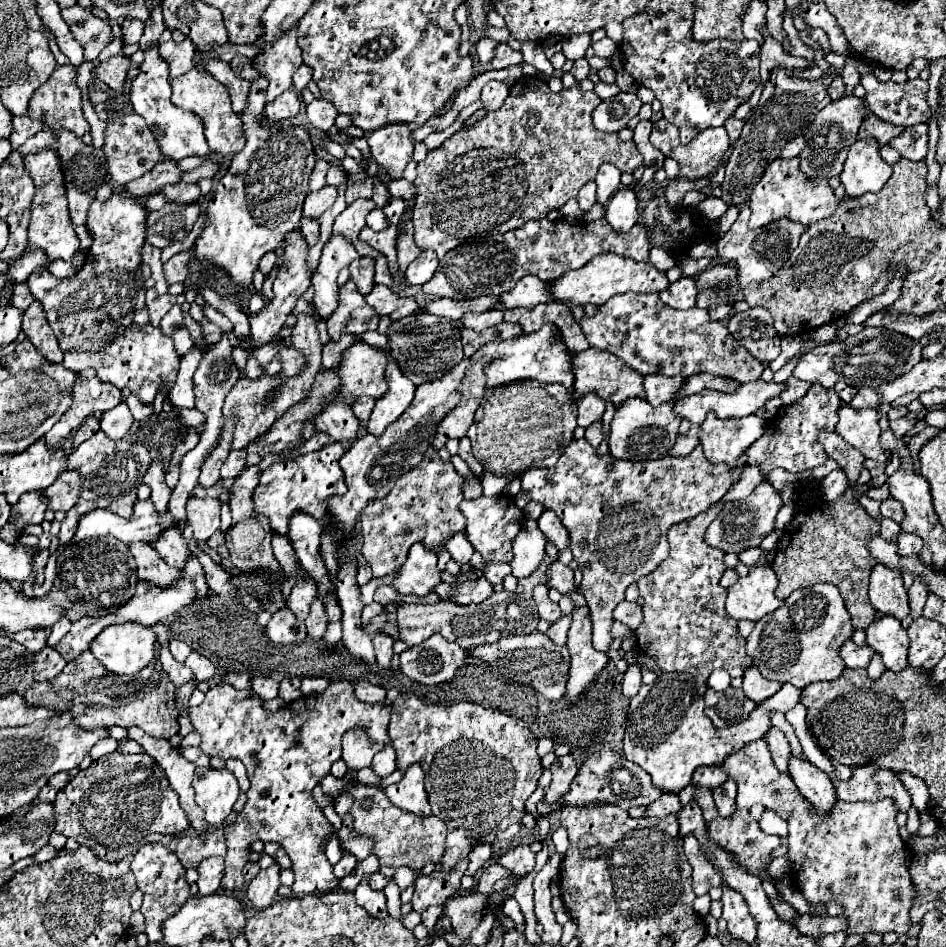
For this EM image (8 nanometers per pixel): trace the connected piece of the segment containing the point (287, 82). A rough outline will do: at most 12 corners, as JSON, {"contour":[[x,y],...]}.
{"contour":[[296,29],[264,47],[256,67],[268,77],[266,99],[292,87],[302,65]]}

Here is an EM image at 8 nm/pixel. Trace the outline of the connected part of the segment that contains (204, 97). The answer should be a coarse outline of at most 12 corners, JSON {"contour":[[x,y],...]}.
{"contour":[[192,69],[172,85],[172,103],[196,113],[212,151],[244,147],[226,85]]}

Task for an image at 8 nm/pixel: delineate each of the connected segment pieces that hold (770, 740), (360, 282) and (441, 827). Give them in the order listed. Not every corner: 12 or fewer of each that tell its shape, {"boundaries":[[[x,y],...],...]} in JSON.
{"boundaries":[[[770,727],[764,735],[776,767],[788,773],[790,745],[784,733]],[[360,257],[350,265],[358,291],[374,285],[374,259]],[[354,783],[354,833],[374,841],[380,873],[440,863],[446,825]]]}

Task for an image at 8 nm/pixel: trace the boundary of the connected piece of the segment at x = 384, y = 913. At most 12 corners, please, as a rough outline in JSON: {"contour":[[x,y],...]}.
{"contour":[[362,881],[356,903],[376,919],[388,919],[386,897]]}

